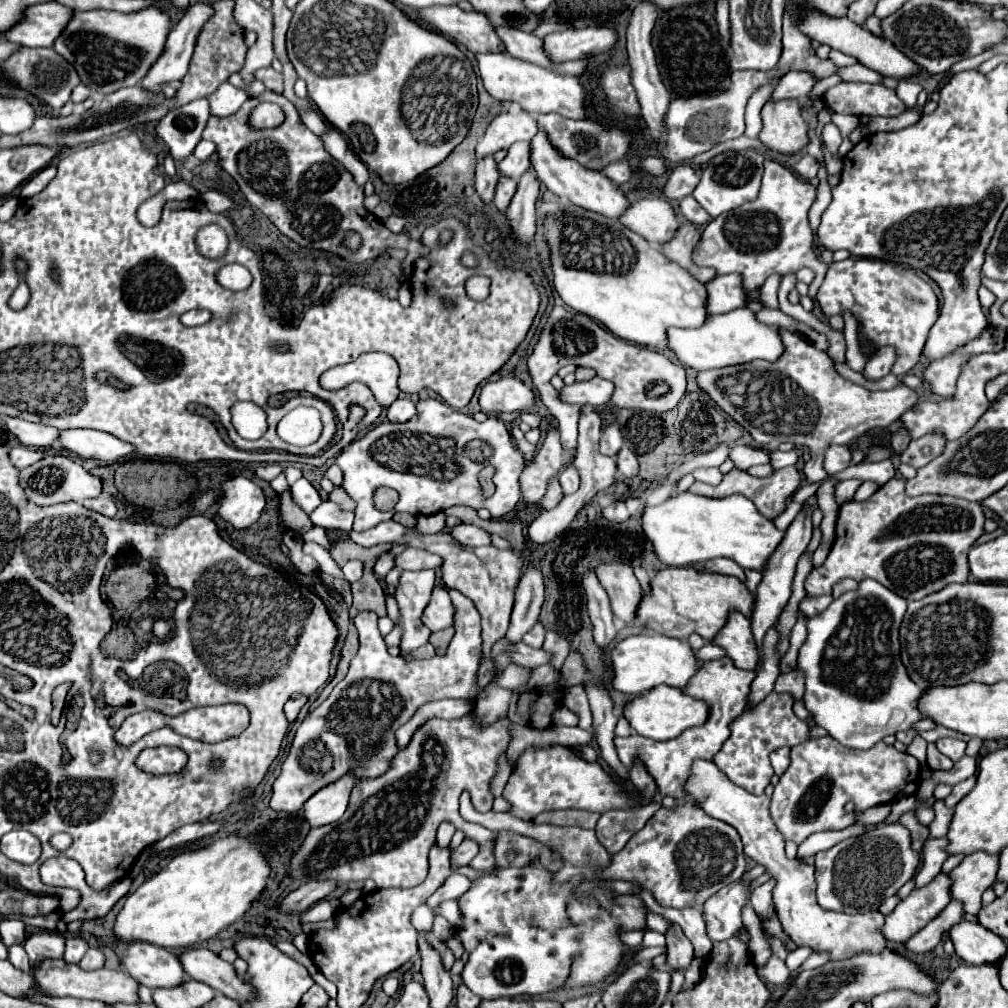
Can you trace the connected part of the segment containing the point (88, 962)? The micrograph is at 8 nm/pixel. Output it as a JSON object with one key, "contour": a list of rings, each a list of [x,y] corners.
{"contour":[[[88,949],[86,955],[82,957],[82,961],[78,963],[84,971],[94,971],[94,969],[100,969],[104,967],[104,955],[98,951],[98,949]]]}

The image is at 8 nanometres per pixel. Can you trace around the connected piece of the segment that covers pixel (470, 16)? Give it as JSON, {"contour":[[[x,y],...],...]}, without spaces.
{"contour":[[[430,7],[420,11],[420,21],[428,23],[430,29],[446,35],[450,41],[464,45],[472,53],[500,53],[502,41],[498,41],[498,35],[494,33],[494,27],[490,25],[488,17],[476,11],[464,11],[460,7]]]}

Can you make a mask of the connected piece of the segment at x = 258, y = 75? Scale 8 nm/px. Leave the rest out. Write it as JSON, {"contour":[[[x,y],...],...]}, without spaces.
{"contour":[[[266,67],[266,69],[260,69],[254,73],[254,79],[262,81],[270,91],[274,93],[282,93],[282,73],[274,71],[272,67]]]}

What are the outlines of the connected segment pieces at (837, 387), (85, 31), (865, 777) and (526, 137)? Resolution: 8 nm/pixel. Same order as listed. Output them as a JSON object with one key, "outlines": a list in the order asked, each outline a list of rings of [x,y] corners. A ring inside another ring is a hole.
{"outlines":[[[[782,329],[782,341],[786,345],[784,355],[770,363],[770,361],[752,361],[744,365],[724,367],[724,369],[712,369],[702,371],[698,375],[698,385],[734,419],[738,421],[760,445],[778,445],[784,441],[792,441],[796,445],[808,445],[810,447],[810,463],[805,463],[802,475],[808,479],[808,483],[822,481],[826,477],[824,471],[824,453],[830,445],[848,445],[852,439],[864,435],[866,431],[880,427],[886,429],[892,421],[900,419],[906,409],[912,409],[918,403],[918,389],[896,385],[888,391],[868,391],[866,387],[860,387],[844,377],[840,377],[834,369],[832,359],[824,353],[802,341],[798,335]]],[[[158,9],[136,13],[118,11],[78,11],[56,39],[54,49],[78,71],[82,83],[96,93],[112,93],[122,87],[134,87],[148,73],[150,65],[162,55],[166,37],[172,29],[172,17]]],[[[828,735],[812,737],[802,745],[792,747],[792,763],[774,787],[770,813],[782,837],[800,845],[812,833],[850,827],[858,813],[864,813],[870,807],[914,795],[920,785],[918,781],[918,761],[908,753],[896,751],[892,745],[880,741],[868,751],[858,751],[842,747]],[[848,803],[854,805],[854,811],[850,813],[846,811]]],[[[528,111],[500,113],[476,147],[476,157],[492,155],[498,149],[508,149],[514,141],[530,141],[538,133],[536,117]]]]}

